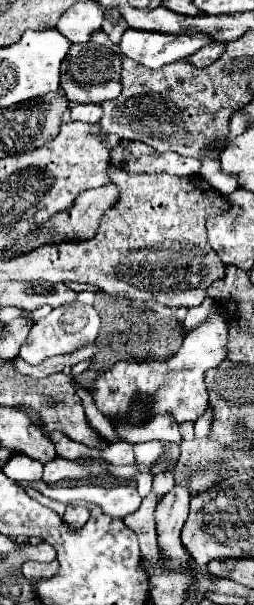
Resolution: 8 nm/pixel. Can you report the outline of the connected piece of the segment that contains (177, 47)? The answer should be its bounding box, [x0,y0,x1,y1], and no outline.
[119,30,213,68]

